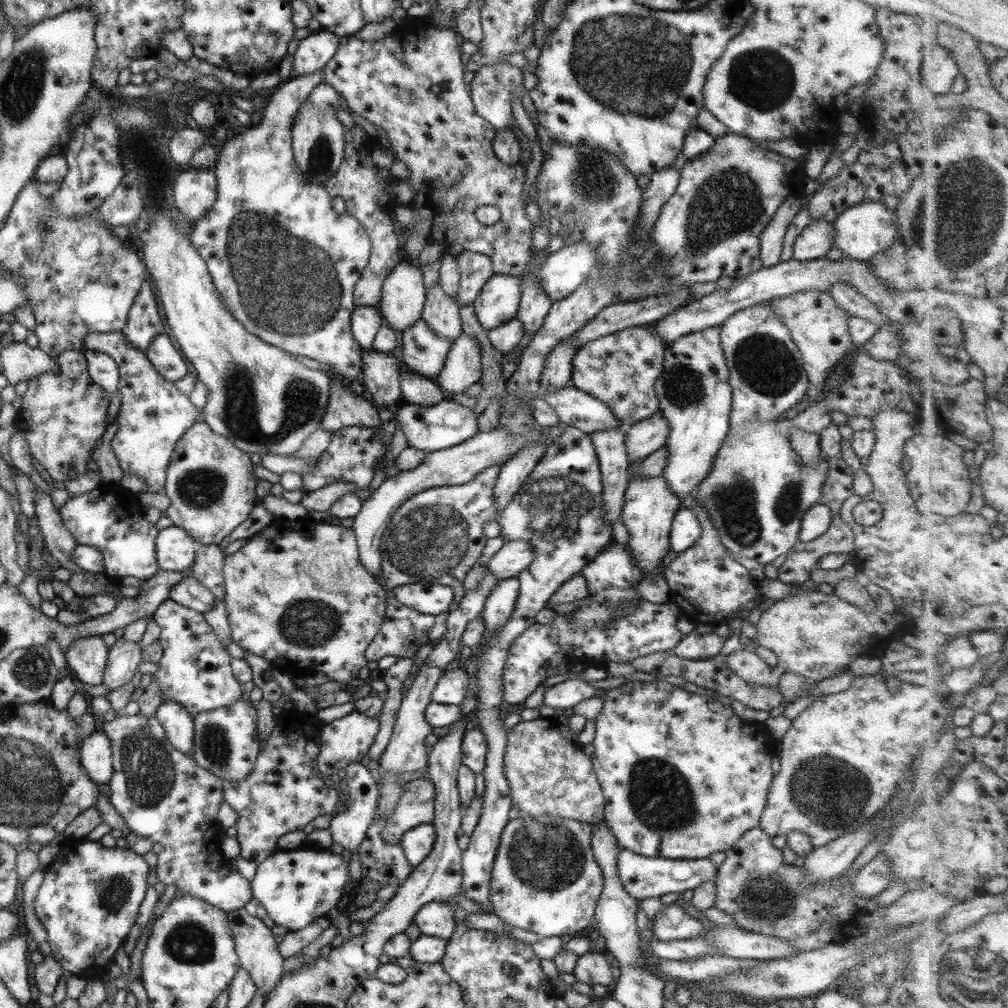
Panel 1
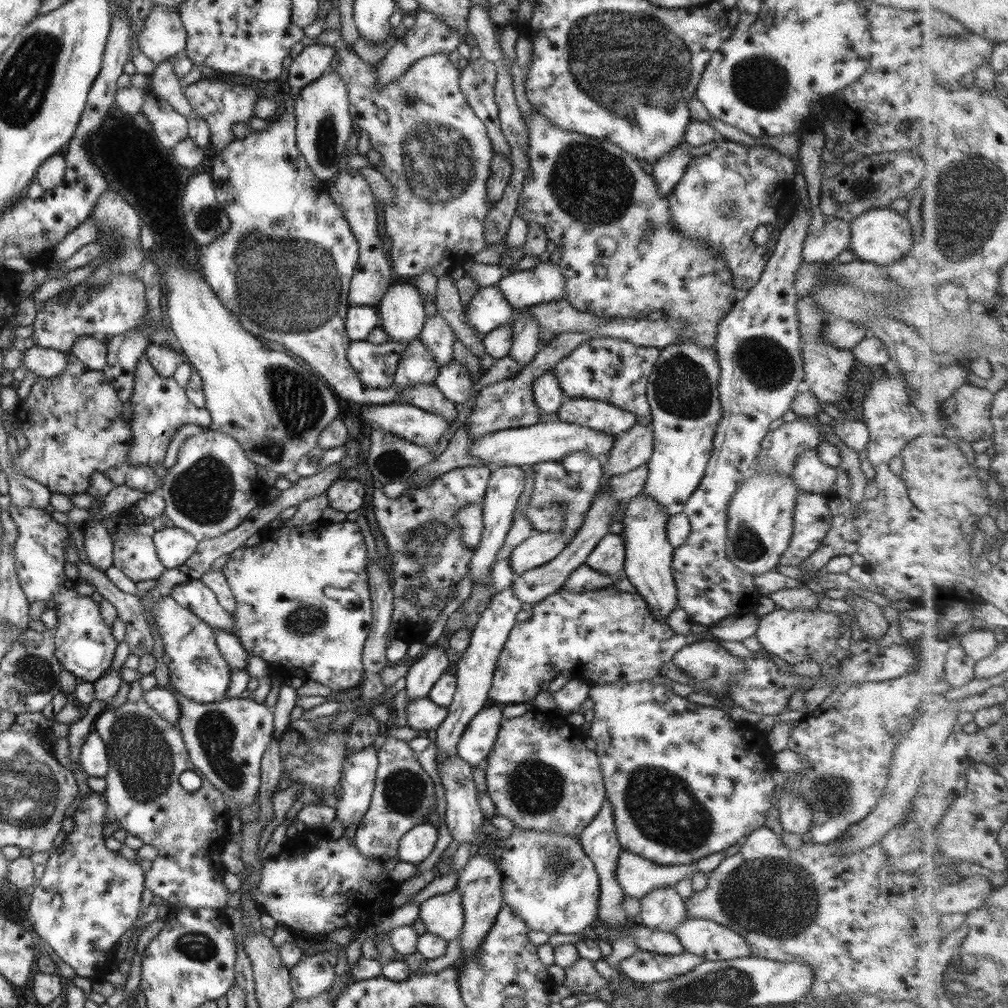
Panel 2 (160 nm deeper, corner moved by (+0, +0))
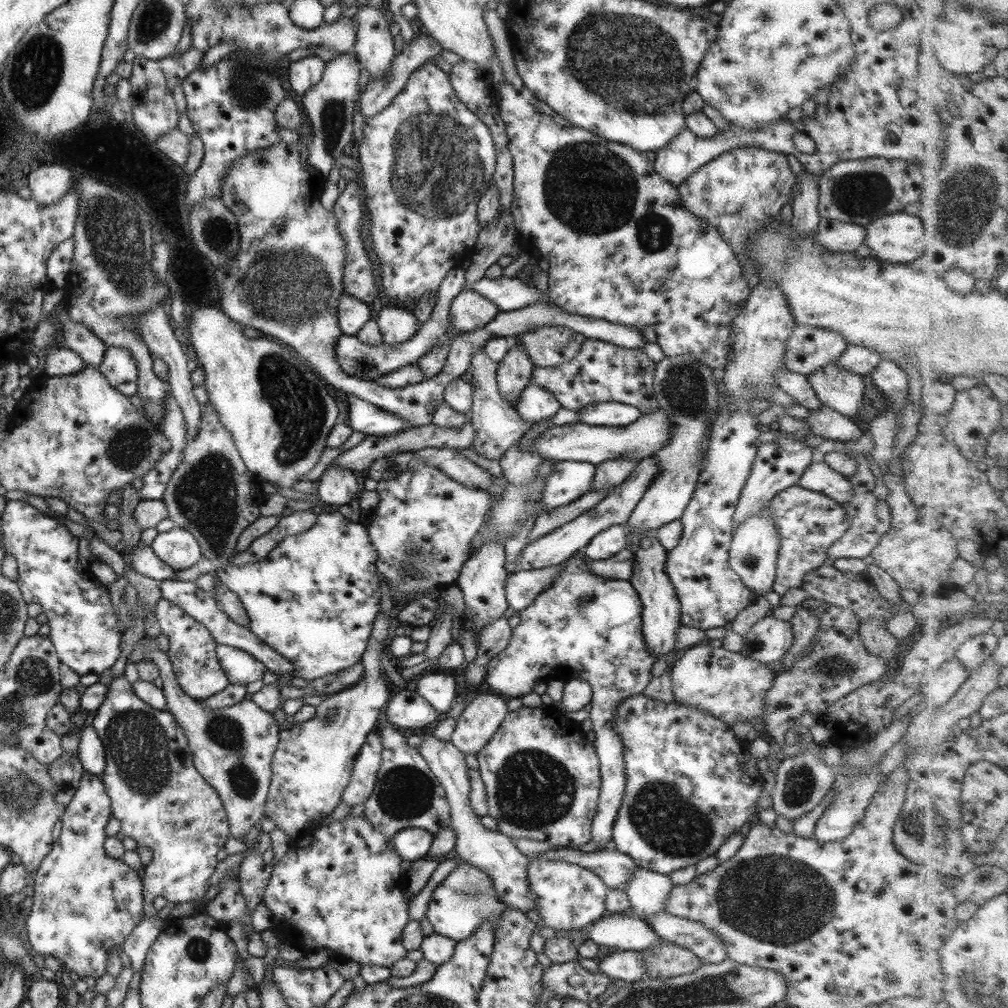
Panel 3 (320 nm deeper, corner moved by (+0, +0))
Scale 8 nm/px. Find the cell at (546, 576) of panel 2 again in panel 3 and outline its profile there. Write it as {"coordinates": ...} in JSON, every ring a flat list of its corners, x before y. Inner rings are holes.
{"coordinates":[[560,564,541,570,513,571,504,580,505,598,508,607,517,612,527,608,543,589,556,577]]}

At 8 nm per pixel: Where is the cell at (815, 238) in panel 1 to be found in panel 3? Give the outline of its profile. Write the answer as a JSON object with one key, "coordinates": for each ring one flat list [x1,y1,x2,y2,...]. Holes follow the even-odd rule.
{"coordinates":[[820,218,813,240,831,252,851,253,864,243,865,230,848,224]]}

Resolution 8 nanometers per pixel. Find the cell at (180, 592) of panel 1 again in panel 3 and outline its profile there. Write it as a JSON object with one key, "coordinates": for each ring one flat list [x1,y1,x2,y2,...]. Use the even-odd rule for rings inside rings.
{"coordinates":[[183,578,182,581,172,579,160,580,159,584,160,598,176,604,187,616,200,622,209,631,217,645,231,646,246,652,277,677,285,676,285,674,293,677,295,665,283,658,278,652,275,652,270,646,261,642,248,628,239,626,232,620,229,620,223,614,223,611,218,608,212,592,201,591,201,589,195,586,195,583,184,581]]}

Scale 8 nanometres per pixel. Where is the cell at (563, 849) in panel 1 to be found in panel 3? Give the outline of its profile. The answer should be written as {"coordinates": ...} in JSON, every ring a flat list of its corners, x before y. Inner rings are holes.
{"coordinates":[[535,857,529,861,527,872,531,892,536,896,535,902,542,918,542,926,557,931,580,930,606,913,604,900,608,888,590,870,562,860,542,860]]}

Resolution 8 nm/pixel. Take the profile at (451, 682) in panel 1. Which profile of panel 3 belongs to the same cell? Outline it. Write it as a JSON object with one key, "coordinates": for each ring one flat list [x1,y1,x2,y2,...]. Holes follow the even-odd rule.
{"coordinates":[[422,672,416,677,415,693,423,698,435,713,447,713,455,704,455,680,445,674]]}

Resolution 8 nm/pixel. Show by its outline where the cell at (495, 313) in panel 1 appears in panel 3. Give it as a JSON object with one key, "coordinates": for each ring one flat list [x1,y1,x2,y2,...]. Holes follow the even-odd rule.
{"coordinates":[[465,288,455,294,448,308,450,324,461,333,483,328,497,313,494,304]]}

